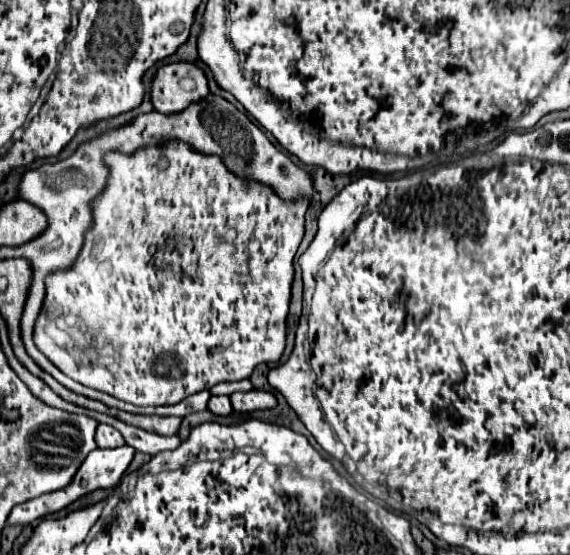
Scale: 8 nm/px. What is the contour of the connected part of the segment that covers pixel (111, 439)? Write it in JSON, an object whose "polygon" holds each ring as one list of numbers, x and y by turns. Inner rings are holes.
{"polygon":[[98,424,96,444,98,444,98,448,118,448,118,446,124,446,126,442,116,428,112,428,108,424]]}

